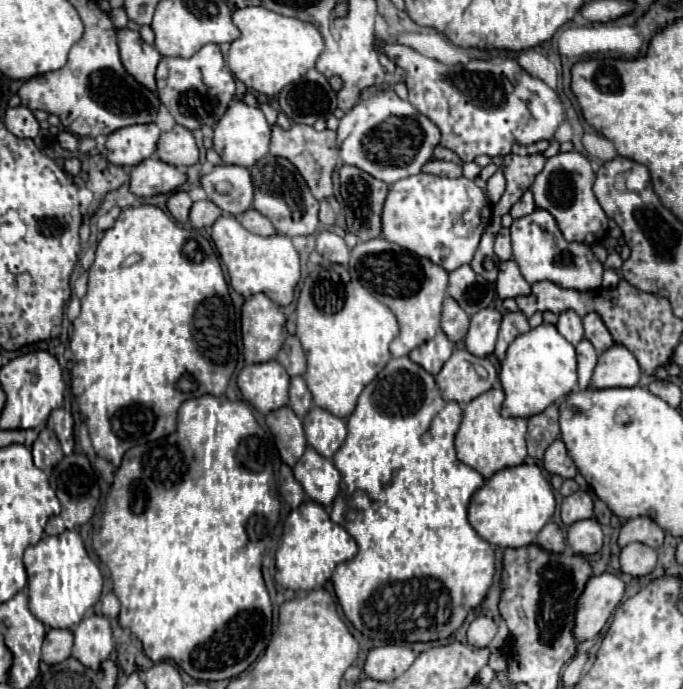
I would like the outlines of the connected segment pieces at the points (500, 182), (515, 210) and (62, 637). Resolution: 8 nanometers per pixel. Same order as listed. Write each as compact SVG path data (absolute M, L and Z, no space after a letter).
M498 170L498 172L496 172L494 176L490 176L490 178L488 178L488 182L486 182L488 200L490 200L492 204L496 204L496 202L500 200L500 196L502 196L504 188L506 188L506 180L504 180L504 174Z
M528 190L528 192L524 192L522 198L520 198L512 208L510 208L510 216L516 220L516 218L522 218L522 216L534 212L534 210L536 210L536 206L534 206L534 200L532 200L530 190Z
M48 630L46 640L42 644L42 660L46 664L58 664L72 654L74 636L70 630Z

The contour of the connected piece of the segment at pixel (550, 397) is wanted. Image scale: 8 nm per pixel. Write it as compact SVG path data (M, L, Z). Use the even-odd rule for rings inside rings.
M540 324L526 334L520 334L508 346L506 358L500 366L500 382L506 394L502 416L534 416L576 388L578 378L574 346L564 336L560 336L554 324Z

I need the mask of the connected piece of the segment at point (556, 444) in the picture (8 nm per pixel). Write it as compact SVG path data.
M554 440L548 450L544 452L544 468L550 474L558 474L562 478L574 478L576 476L576 466L566 454L566 446L562 440Z

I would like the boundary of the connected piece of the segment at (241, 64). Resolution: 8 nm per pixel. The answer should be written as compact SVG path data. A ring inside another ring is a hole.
M262 6L236 8L232 22L238 26L240 38L230 44L228 68L234 78L246 84L246 88L266 96L276 96L286 84L300 80L310 68L314 68L324 48L320 32L310 22L282 16Z

